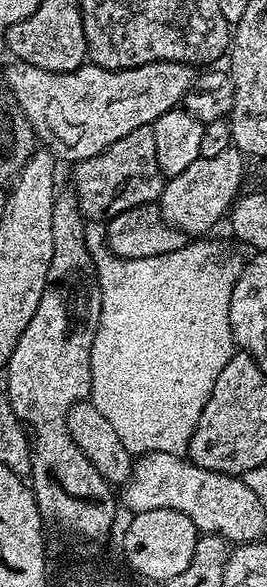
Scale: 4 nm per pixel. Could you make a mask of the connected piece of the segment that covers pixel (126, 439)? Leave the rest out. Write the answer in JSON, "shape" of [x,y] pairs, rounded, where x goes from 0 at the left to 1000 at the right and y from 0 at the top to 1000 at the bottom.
{"shape":[[[341,375],[318,409],[356,445],[378,484],[378,545],[341,601],[341,675],[363,702],[423,722],[423,736],[494,777],[543,773],[697,775],[738,716],[798,668],[828,627],[888,591],[858,552],[858,518],[903,446],[846,440],[790,409],[723,409],[663,429],[483,443],[438,436],[401,419],[382,376]]]}

